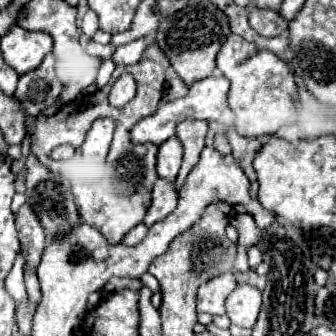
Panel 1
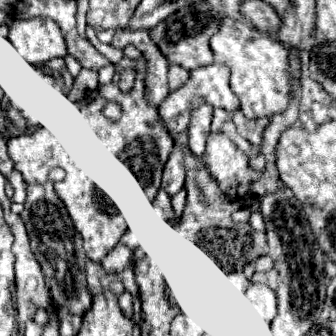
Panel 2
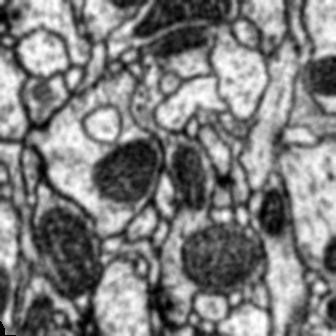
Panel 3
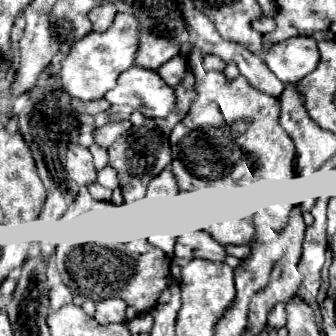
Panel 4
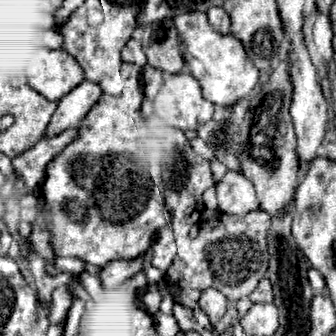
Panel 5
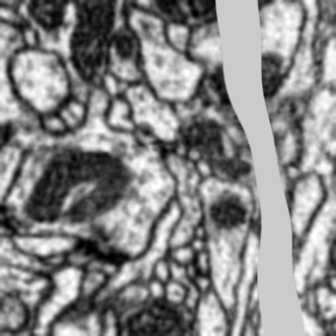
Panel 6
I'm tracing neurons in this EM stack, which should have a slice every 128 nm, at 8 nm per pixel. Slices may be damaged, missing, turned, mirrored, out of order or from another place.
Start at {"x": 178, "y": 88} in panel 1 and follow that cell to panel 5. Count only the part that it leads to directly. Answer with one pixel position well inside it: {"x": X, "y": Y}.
{"x": 151, "y": 81}

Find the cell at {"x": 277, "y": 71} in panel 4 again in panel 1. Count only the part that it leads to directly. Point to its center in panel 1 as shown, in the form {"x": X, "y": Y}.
{"x": 23, "y": 50}

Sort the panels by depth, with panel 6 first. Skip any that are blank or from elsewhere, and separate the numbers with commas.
6, 5, 4, 3, 2, 1

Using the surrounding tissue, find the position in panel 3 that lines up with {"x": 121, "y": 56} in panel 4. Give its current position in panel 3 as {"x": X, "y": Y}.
{"x": 216, "y": 65}

